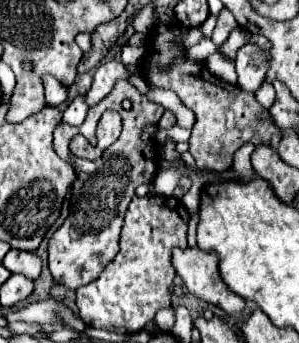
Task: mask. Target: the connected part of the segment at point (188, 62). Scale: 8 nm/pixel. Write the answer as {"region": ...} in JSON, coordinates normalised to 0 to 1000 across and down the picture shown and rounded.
{"region":[[[552,64],[525,70],[512,93],[492,105],[485,134],[492,134],[492,169],[478,175],[472,216],[485,239],[505,257],[545,257],[545,262],[579,262],[605,297],[652,327],[652,362],[639,373],[639,402],[632,402],[632,443],[645,449],[659,490],[699,490],[712,501],[753,501],[779,478],[779,443],[813,426],[819,414],[860,402],[866,414],[900,414],[913,391],[933,391],[933,379],[906,362],[900,327],[860,303],[853,280],[839,268],[819,268],[813,257],[793,257],[779,245],[759,245],[732,227],[719,227],[679,175],[645,175],[625,169],[625,140],[612,134],[612,105],[632,93],[632,82],[612,82],[599,64]]]}

